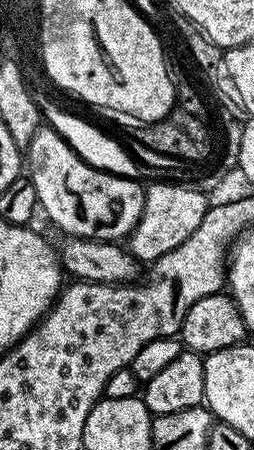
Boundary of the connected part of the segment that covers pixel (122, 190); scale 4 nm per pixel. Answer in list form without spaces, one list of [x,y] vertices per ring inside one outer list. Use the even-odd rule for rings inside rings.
[[[50,125],[39,127],[26,148],[26,171],[34,181],[34,189],[38,189],[39,210],[43,214],[45,211],[49,221],[54,226],[61,227],[65,236],[120,241],[132,234],[142,217],[145,188],[135,178],[125,177],[108,169],[91,167]]]

